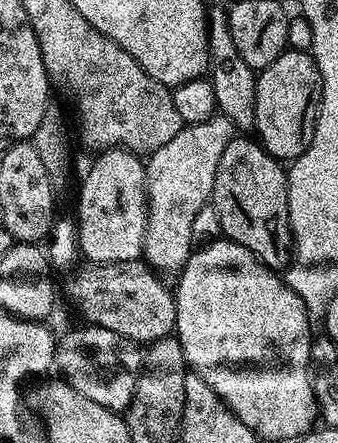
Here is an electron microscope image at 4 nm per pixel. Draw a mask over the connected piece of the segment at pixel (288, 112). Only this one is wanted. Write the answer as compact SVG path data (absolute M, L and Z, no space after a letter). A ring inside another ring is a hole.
M287 49L277 55L266 67L257 72L254 85L254 126L258 131L261 146L279 161L293 161L306 149L308 142L308 123L306 127L306 114L310 111L310 102L315 102L316 92L320 87L318 68L314 66L314 60L305 51Z

